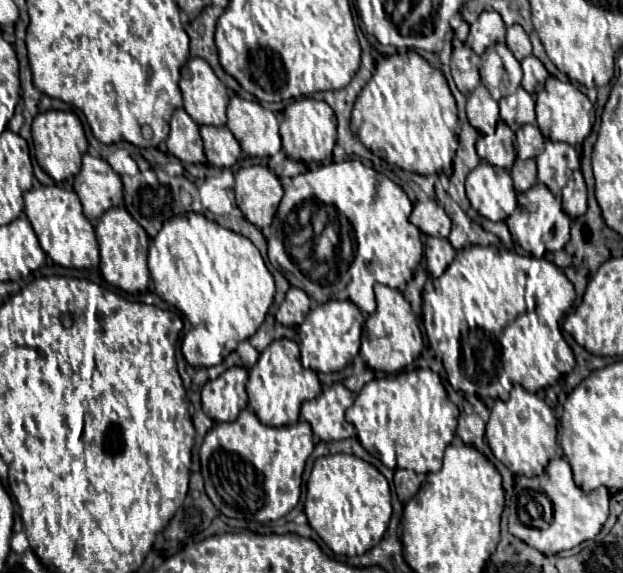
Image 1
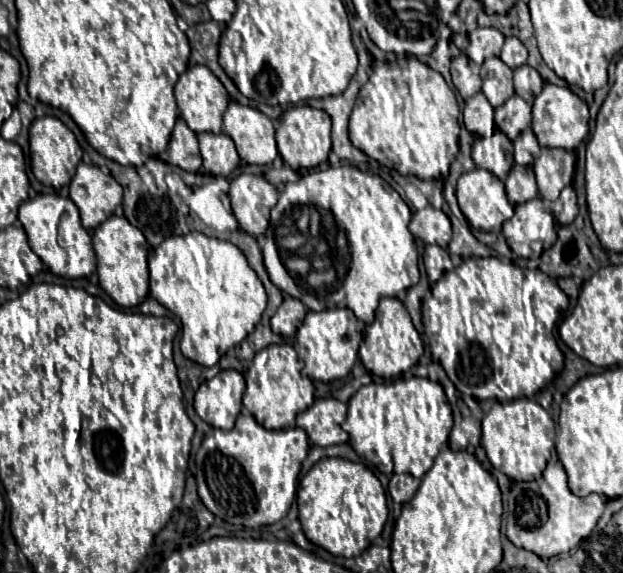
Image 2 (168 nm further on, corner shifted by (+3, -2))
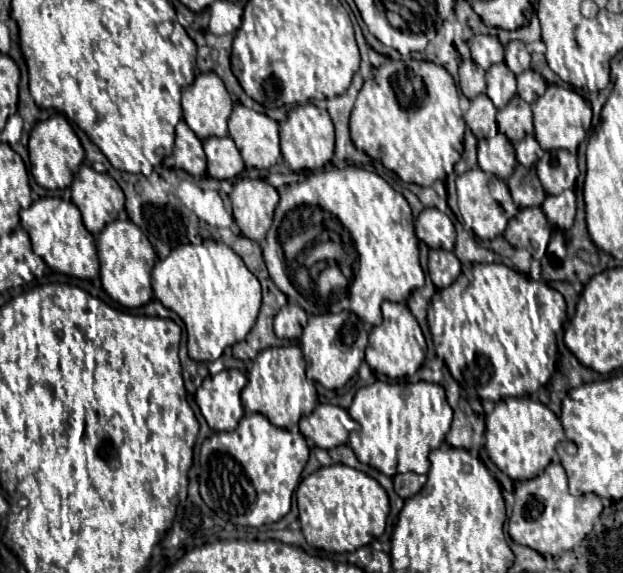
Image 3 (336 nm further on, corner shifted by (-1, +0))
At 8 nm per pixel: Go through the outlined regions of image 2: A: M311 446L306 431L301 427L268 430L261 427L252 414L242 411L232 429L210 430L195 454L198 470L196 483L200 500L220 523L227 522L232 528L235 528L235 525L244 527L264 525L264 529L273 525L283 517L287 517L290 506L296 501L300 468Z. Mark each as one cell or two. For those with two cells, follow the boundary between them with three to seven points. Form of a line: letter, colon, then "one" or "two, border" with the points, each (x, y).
A: one

